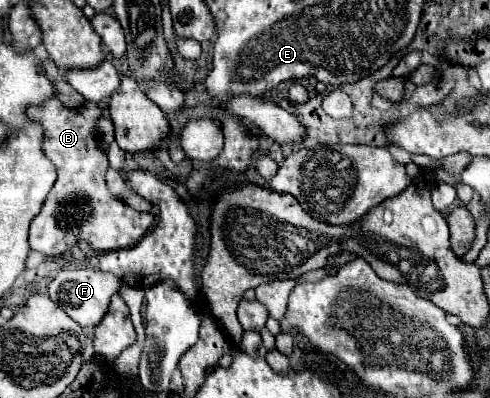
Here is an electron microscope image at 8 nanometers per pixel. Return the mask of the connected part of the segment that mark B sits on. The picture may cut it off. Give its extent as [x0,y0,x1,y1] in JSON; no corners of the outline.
[27,99,155,257]

